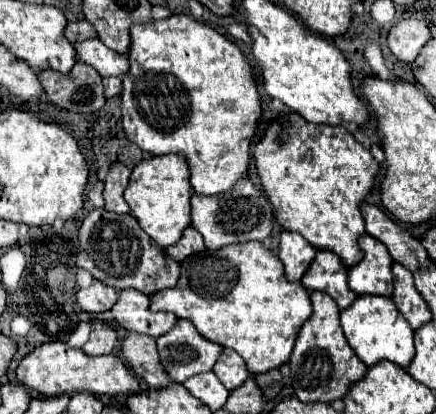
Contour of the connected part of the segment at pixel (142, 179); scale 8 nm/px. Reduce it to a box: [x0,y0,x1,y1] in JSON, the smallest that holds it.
[124,155,192,247]

